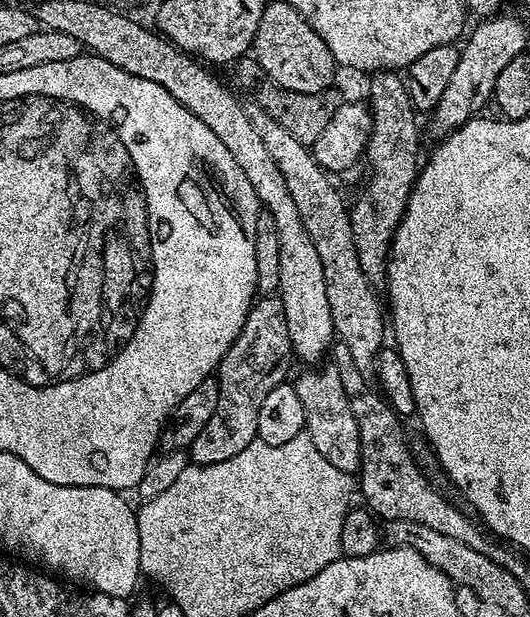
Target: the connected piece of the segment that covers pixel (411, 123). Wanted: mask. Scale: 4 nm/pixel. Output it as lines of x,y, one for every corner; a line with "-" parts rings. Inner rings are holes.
377,72
372,75
369,82
369,98
367,105
370,114
373,115
373,127
369,142
365,145
364,161
369,161
369,179
365,187
357,194
357,199
352,199
349,206
349,219
351,220
351,236
355,236
355,252
359,252
359,265
363,272
374,284
384,283
389,268
389,245
393,243
395,232
405,215
407,200
413,191
413,185
417,182
419,173
419,161
417,162
417,145
421,138
417,135
418,111
413,109
413,101
409,98
407,82
397,72

